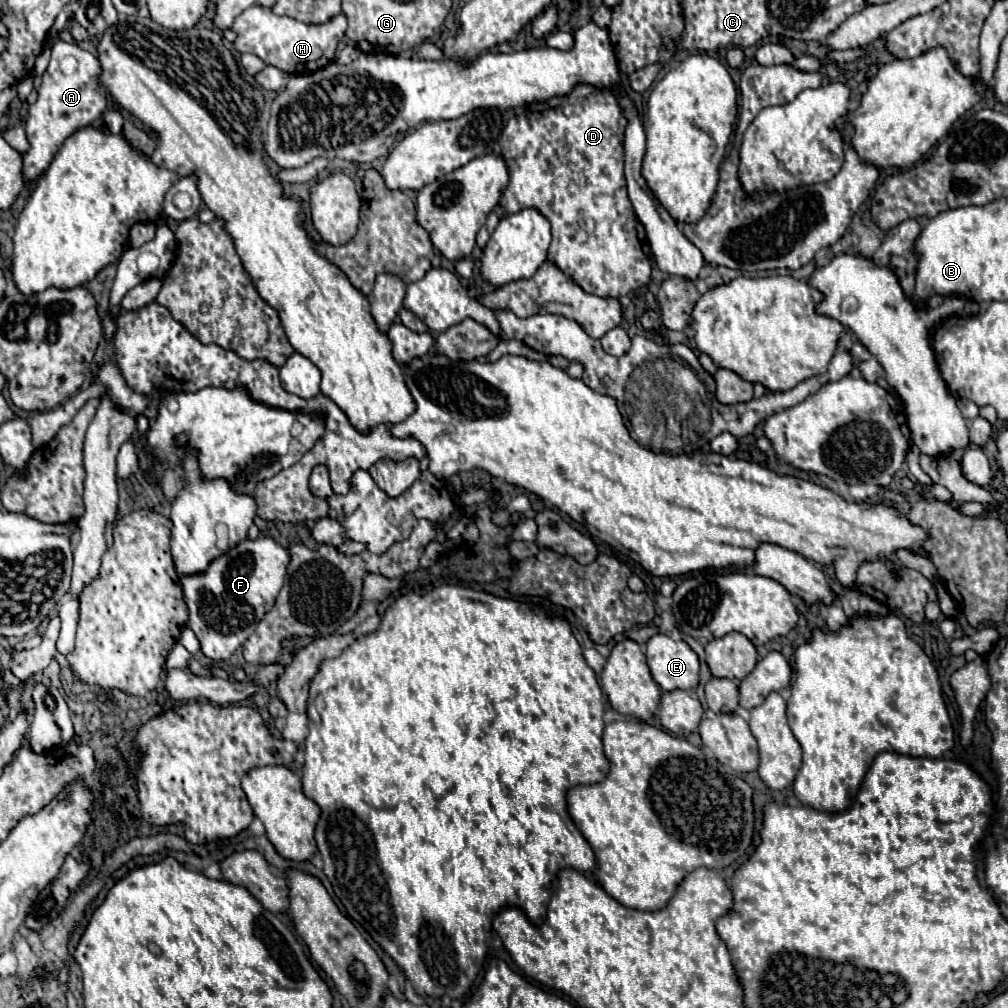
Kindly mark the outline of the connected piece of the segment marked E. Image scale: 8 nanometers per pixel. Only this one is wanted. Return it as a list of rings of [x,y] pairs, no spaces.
[[[654,635],[646,643],[648,667],[662,691],[696,689],[698,685],[698,655],[686,641],[672,641],[668,635]]]

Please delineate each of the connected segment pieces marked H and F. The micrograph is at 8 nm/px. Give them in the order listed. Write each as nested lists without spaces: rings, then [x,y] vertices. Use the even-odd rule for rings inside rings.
[[[250,7],[236,17],[232,29],[238,35],[234,47],[240,53],[254,53],[264,63],[286,73],[310,73],[326,67],[334,59],[336,47],[346,31],[346,17],[338,15],[324,25],[306,25],[290,17],[278,17],[268,7]]]
[[[272,537],[244,539],[224,555],[210,561],[208,569],[182,575],[184,599],[190,607],[188,627],[202,643],[202,653],[212,661],[226,661],[256,629],[258,621],[272,609],[282,589],[290,553]]]

